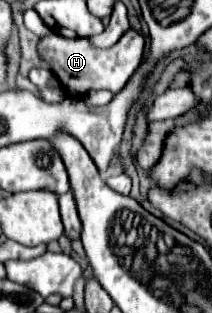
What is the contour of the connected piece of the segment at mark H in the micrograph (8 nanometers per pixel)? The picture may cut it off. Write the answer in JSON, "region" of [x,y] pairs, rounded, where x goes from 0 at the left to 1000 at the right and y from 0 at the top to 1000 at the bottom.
{"region":[[[604,93],[538,150],[453,157],[406,125],[311,125],[283,112],[236,112],[217,125],[189,125],[179,163],[245,208],[245,233],[283,252],[292,278],[321,297],[349,297],[358,310],[387,310],[434,284],[509,284],[528,297],[557,297],[670,201],[679,118],[651,99]]]}

